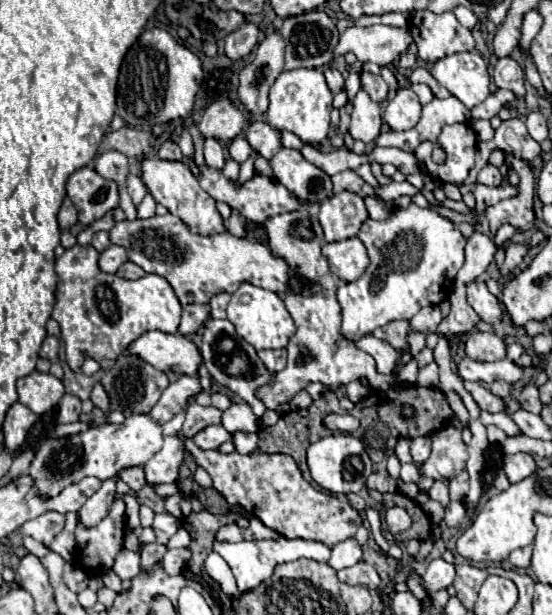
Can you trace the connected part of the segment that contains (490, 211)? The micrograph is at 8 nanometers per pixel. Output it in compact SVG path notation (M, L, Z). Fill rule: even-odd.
M504 151L504 156L520 178L518 195L486 209L486 219L490 221L490 231L496 233L498 227L504 223L510 223L516 231L530 231L530 229L534 229L534 177L532 177L532 171L522 159L514 157L512 153Z

